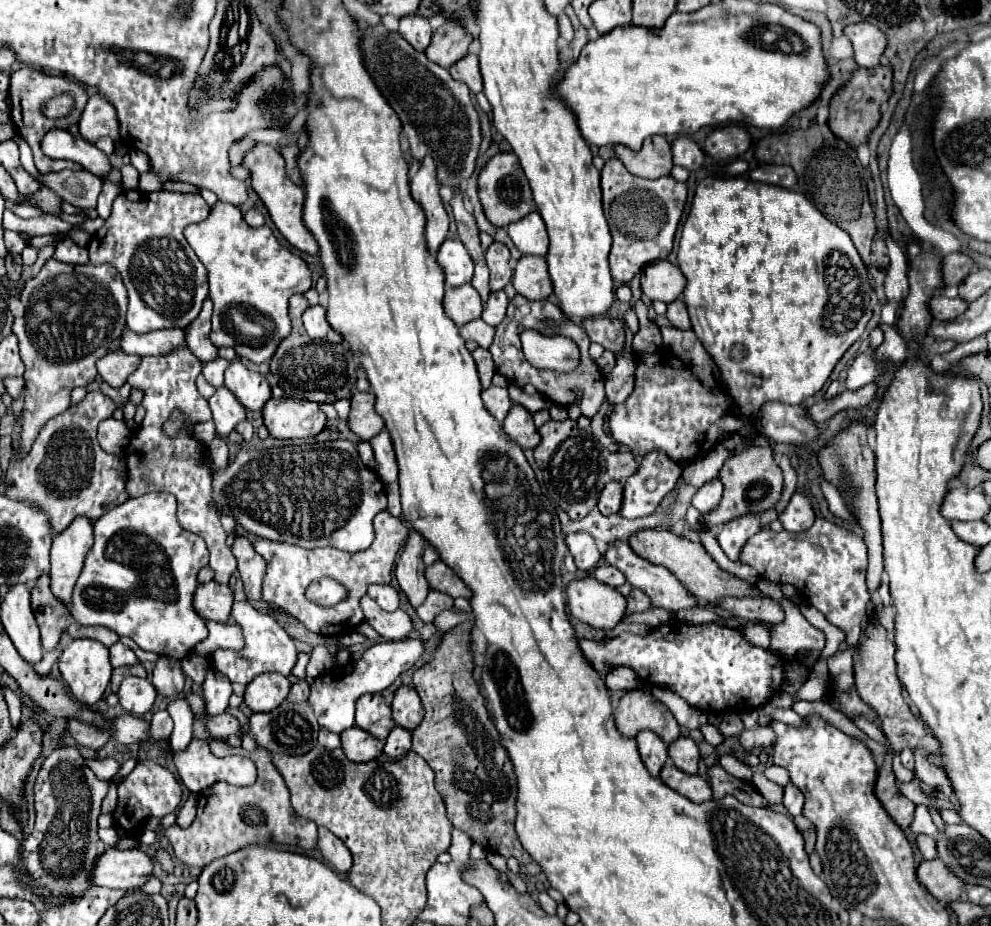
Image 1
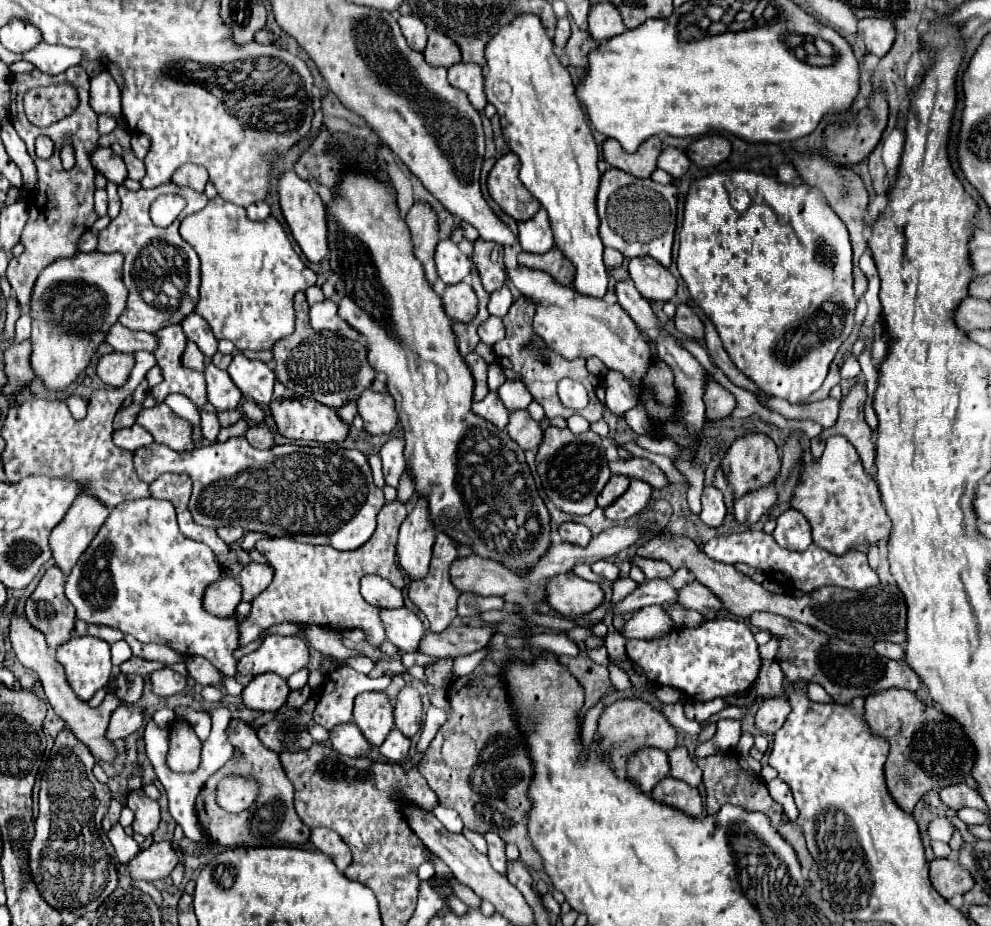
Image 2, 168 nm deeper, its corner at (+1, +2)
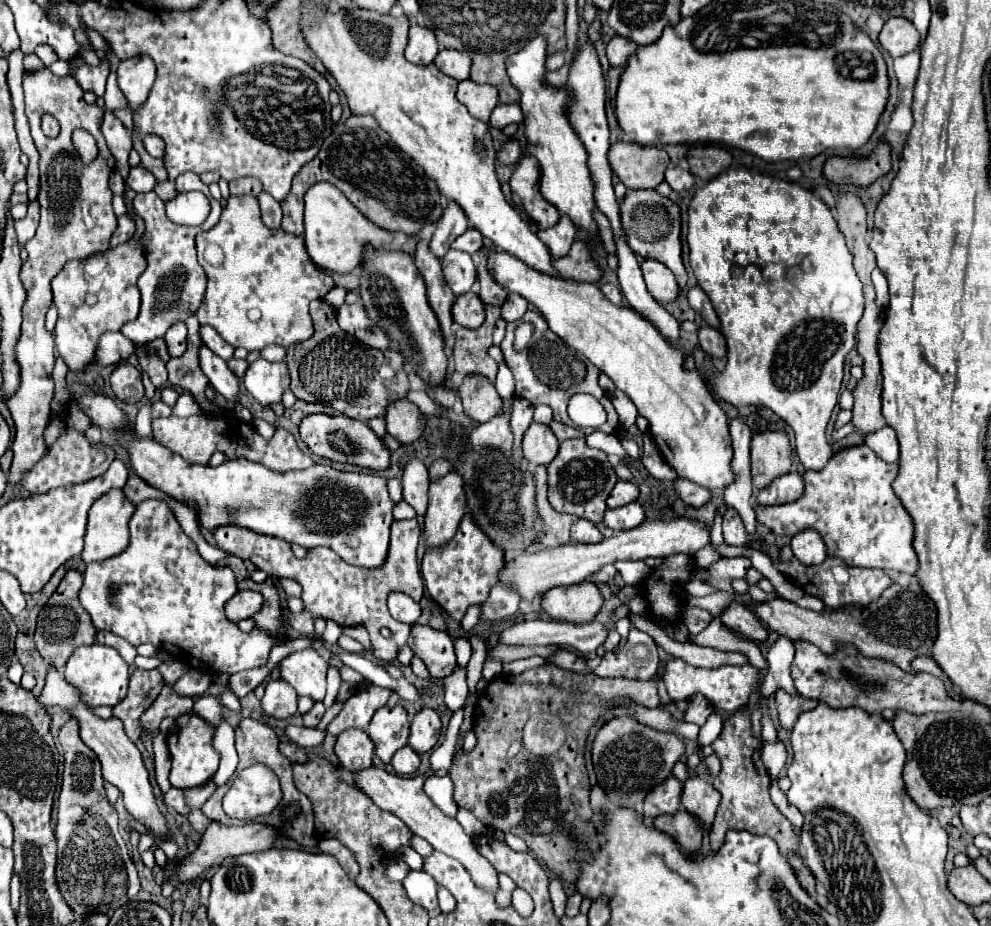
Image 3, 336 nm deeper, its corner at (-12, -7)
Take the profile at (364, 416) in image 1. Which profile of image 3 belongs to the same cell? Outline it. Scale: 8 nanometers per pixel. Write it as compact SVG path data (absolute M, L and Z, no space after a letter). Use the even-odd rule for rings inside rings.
M400 399L388 405L386 409L386 431L396 437L400 443L412 443L422 435L424 421L420 411L408 399Z

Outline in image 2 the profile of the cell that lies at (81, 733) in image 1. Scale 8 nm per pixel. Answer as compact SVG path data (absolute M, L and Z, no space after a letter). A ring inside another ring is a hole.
M121 704L111 716L107 738L109 740L119 740L123 736L129 736L129 734L137 732L143 726L143 718L145 718L145 710L143 708Z

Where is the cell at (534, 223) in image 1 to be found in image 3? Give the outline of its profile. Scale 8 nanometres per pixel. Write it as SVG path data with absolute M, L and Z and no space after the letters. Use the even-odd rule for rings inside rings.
M562 215L560 221L554 227L538 231L538 237L546 243L552 257L560 259L570 251L570 245L576 237L576 227L574 227L574 223L570 221L568 215Z

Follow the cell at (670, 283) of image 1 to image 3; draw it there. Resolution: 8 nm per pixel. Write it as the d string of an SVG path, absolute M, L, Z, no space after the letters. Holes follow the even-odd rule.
M648 259L642 263L642 273L644 273L648 291L656 301L674 303L678 299L680 287L678 287L674 275L670 273L670 269L666 269L666 265L662 265L660 261Z

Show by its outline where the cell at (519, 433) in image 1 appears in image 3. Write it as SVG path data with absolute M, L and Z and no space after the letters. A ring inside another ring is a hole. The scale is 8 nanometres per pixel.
M532 423L524 433L522 451L532 465L548 465L558 453L558 439L548 425Z

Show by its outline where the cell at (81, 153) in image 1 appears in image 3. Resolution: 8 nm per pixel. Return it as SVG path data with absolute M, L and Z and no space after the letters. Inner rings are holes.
M132 167L128 177L126 177L126 185L130 189L134 189L136 193L142 193L142 191L152 191L156 181L154 181L154 175L150 171L146 171L144 167Z

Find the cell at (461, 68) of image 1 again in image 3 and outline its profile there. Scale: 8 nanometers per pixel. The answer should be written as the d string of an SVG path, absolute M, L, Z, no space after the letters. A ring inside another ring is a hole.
M466 79L458 85L456 97L460 103L464 103L468 107L470 115L474 115L476 119L480 119L484 123L490 121L490 113L498 105L498 91L492 85L478 85L470 79Z

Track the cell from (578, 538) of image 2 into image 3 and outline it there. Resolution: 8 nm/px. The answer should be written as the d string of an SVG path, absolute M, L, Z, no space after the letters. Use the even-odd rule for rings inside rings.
M568 439L560 443L558 457L554 457L554 461L548 465L548 501L560 513L582 517L574 521L570 531L574 543L600 543L604 539L594 523L602 523L606 511L606 499L616 483L618 475L604 451L588 447L584 439Z

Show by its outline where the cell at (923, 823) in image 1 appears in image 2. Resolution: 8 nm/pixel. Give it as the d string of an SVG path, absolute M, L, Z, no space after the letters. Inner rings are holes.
M937 818L937 820L933 820L933 822L929 824L929 836L931 836L933 840L949 842L951 836L953 836L953 832L955 832L955 826L953 826L953 822L947 820L947 818Z

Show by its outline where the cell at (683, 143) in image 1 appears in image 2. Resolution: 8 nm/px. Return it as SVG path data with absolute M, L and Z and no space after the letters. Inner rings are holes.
M667 146L661 154L659 154L659 160L657 160L657 168L669 172L673 178L681 178L687 170L689 170L689 158L685 156L685 152L673 148L673 146Z

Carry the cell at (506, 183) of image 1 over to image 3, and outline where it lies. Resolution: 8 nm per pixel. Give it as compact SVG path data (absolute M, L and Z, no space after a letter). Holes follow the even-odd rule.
M526 155L524 159L518 161L510 177L512 201L518 209L522 209L538 225L538 229L548 229L558 223L560 213L552 203L542 199L538 191L538 181L540 181L538 161Z

